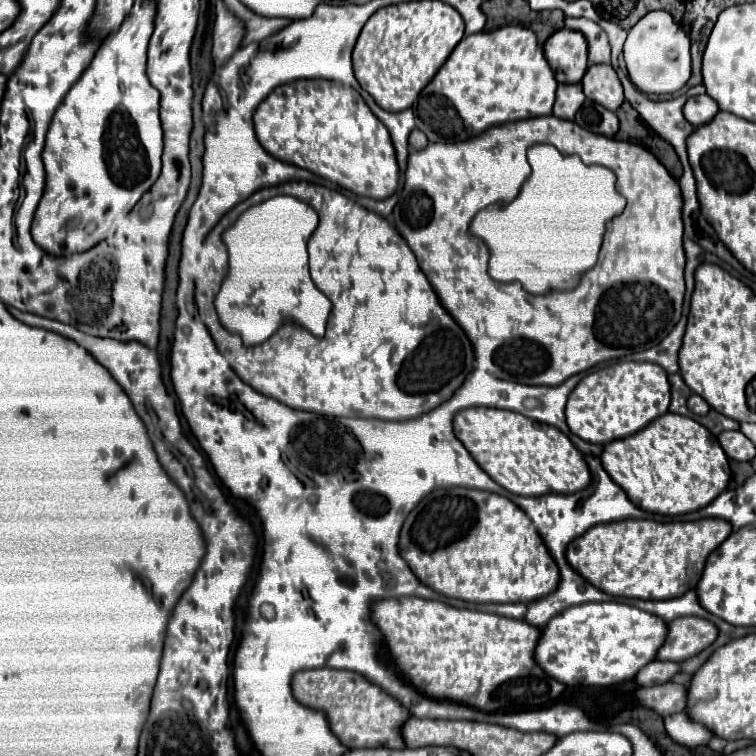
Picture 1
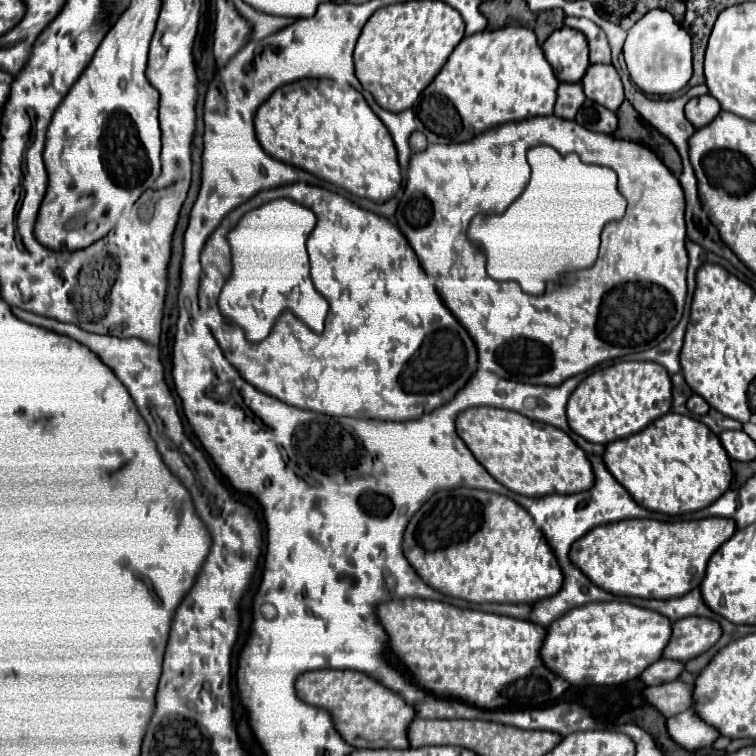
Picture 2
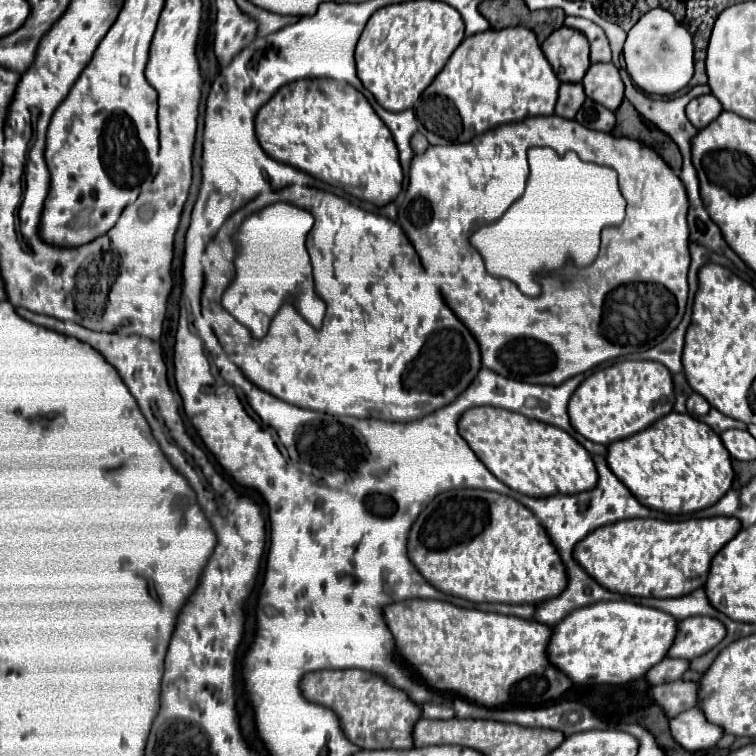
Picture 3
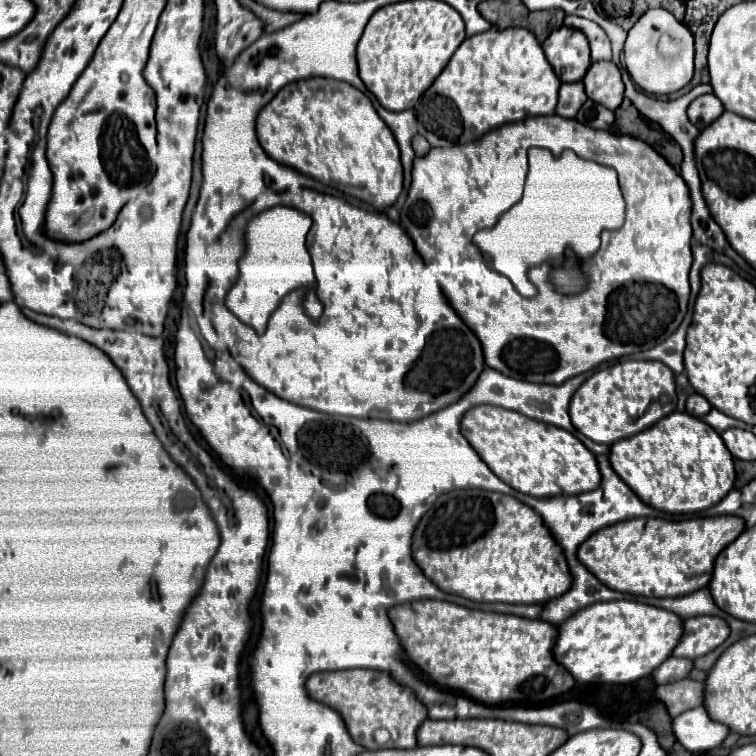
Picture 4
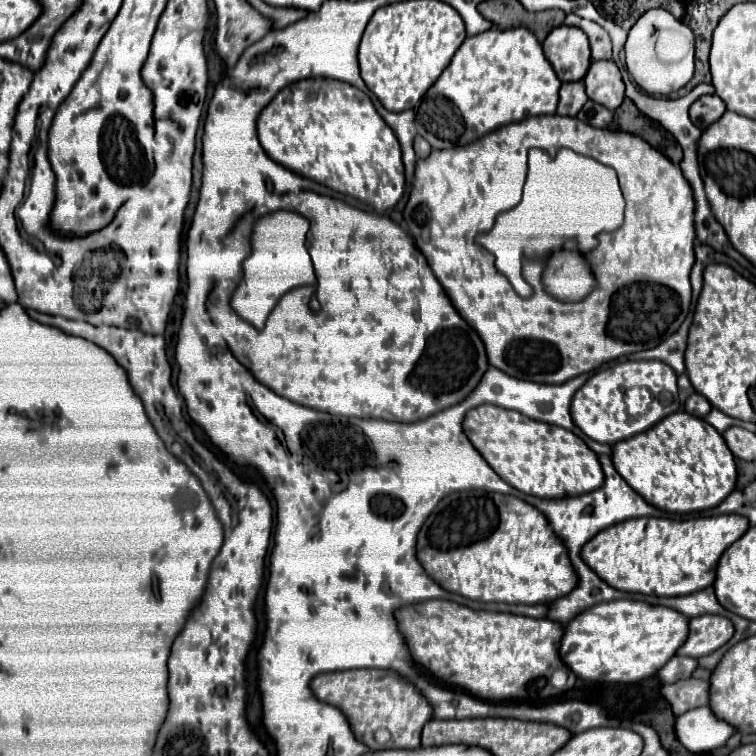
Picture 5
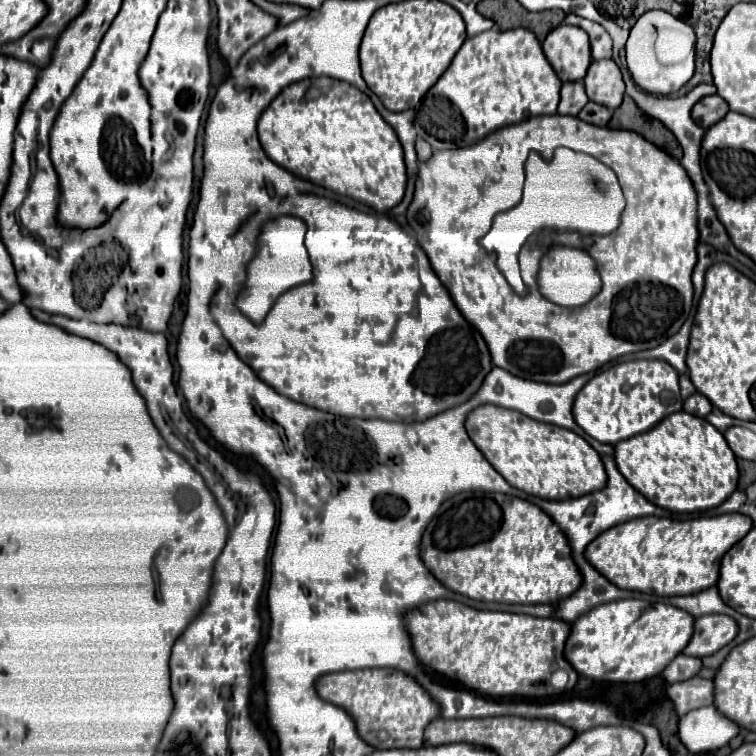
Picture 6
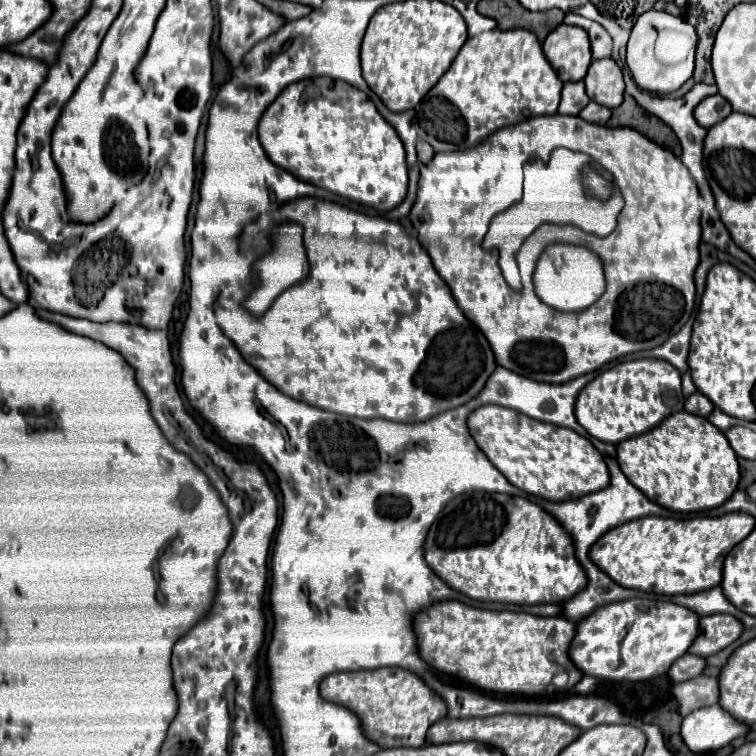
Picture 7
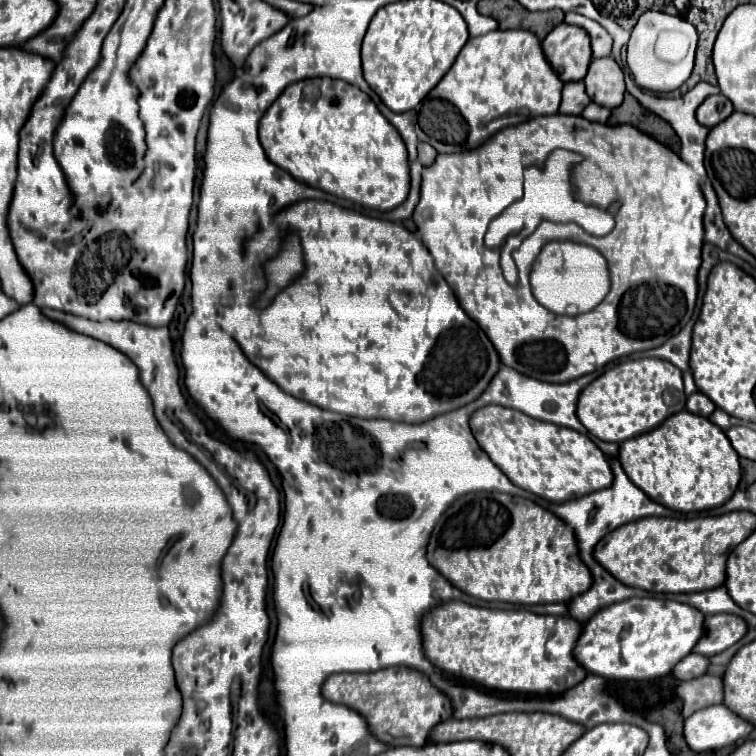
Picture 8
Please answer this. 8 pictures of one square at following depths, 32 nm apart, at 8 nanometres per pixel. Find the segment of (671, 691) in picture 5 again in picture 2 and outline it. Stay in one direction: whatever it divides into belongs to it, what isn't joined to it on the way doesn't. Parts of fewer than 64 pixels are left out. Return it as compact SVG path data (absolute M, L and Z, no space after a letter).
M666 682L644 688L642 696L664 716L674 716L676 712L684 712L692 706L692 686L686 686L682 682Z

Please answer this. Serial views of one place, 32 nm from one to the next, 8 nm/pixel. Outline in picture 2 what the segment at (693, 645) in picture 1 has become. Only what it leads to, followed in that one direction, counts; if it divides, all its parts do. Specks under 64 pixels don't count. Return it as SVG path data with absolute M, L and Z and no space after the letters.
M680 618L672 624L672 636L662 652L662 658L686 662L714 646L720 636L722 628L710 618Z

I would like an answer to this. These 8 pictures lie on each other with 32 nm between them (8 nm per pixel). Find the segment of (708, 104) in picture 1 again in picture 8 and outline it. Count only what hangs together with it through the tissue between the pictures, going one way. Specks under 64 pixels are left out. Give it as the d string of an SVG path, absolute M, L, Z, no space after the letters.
M716 94L716 96L708 96L708 100L704 100L698 110L696 110L696 120L706 126L706 128L712 128L716 124L720 124L720 120L726 120L730 114L734 112L732 108L732 102L722 96L722 94Z

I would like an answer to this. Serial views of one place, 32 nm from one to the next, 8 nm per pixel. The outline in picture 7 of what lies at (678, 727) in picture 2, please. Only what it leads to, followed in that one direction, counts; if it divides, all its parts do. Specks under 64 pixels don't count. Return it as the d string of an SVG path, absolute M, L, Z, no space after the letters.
M718 704L690 712L682 720L680 728L682 740L692 752L718 750L746 732L748 726L742 726L738 720L730 718L730 714L726 714L726 710L722 710Z

